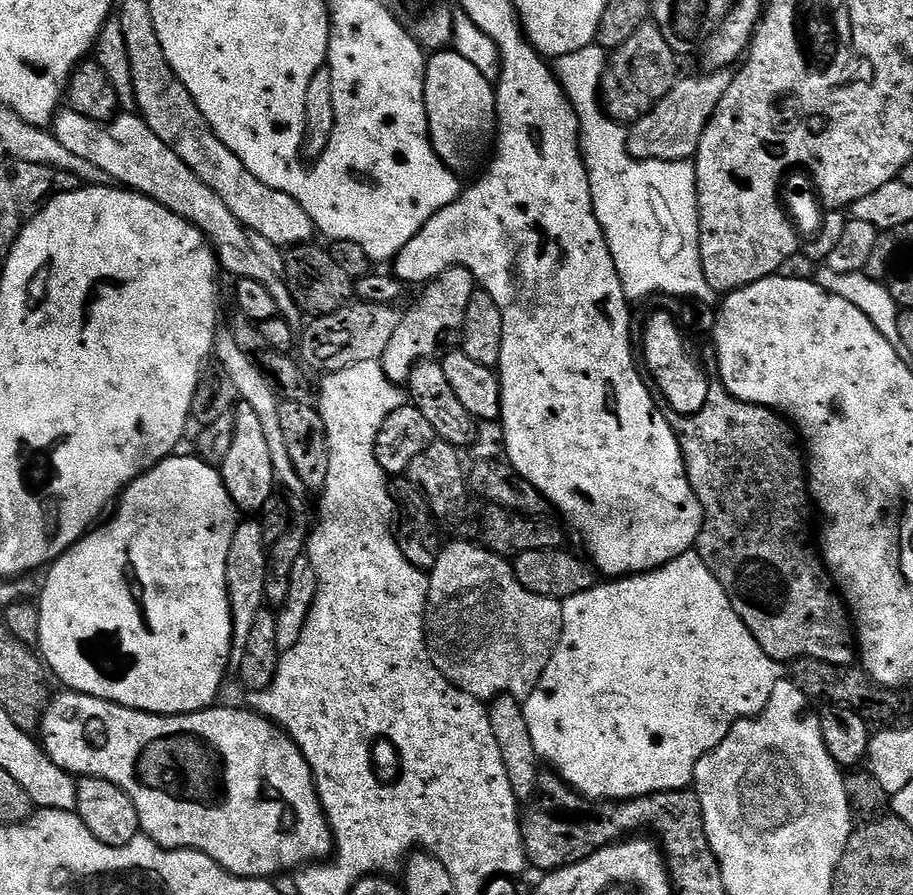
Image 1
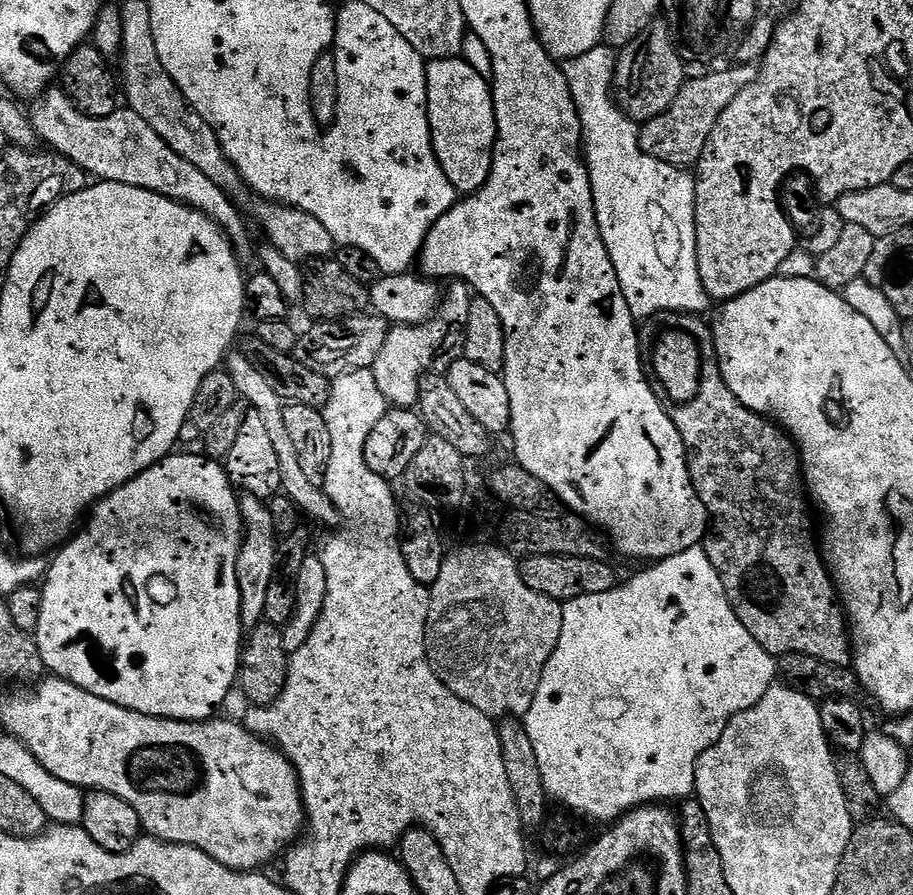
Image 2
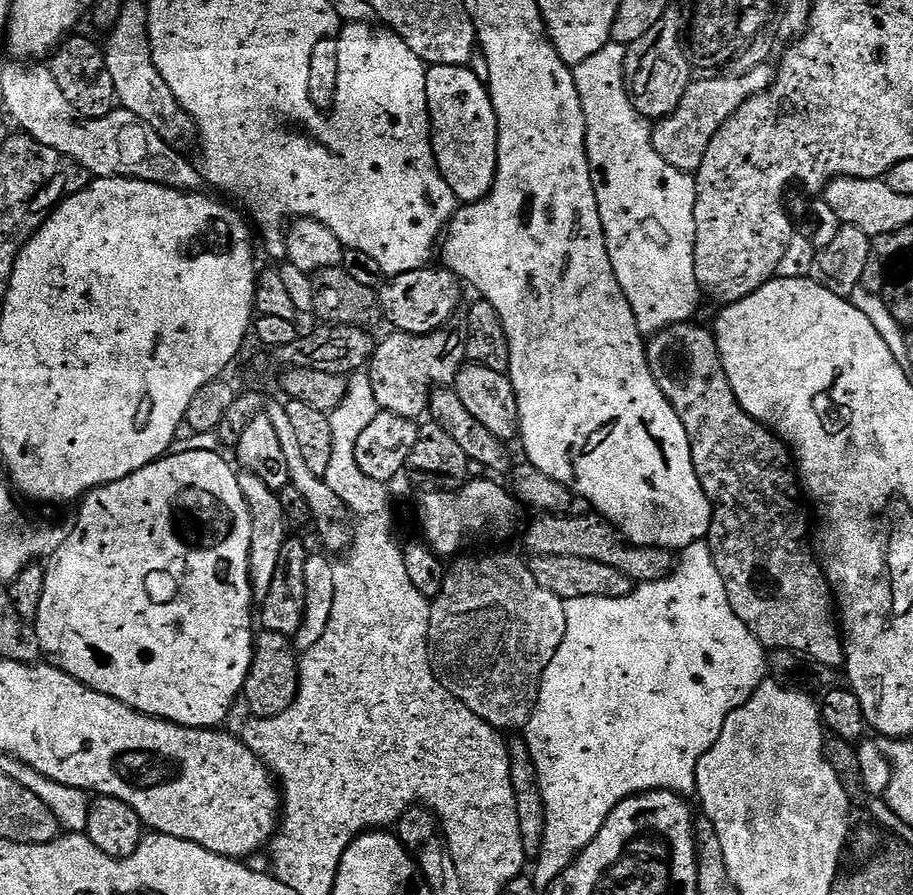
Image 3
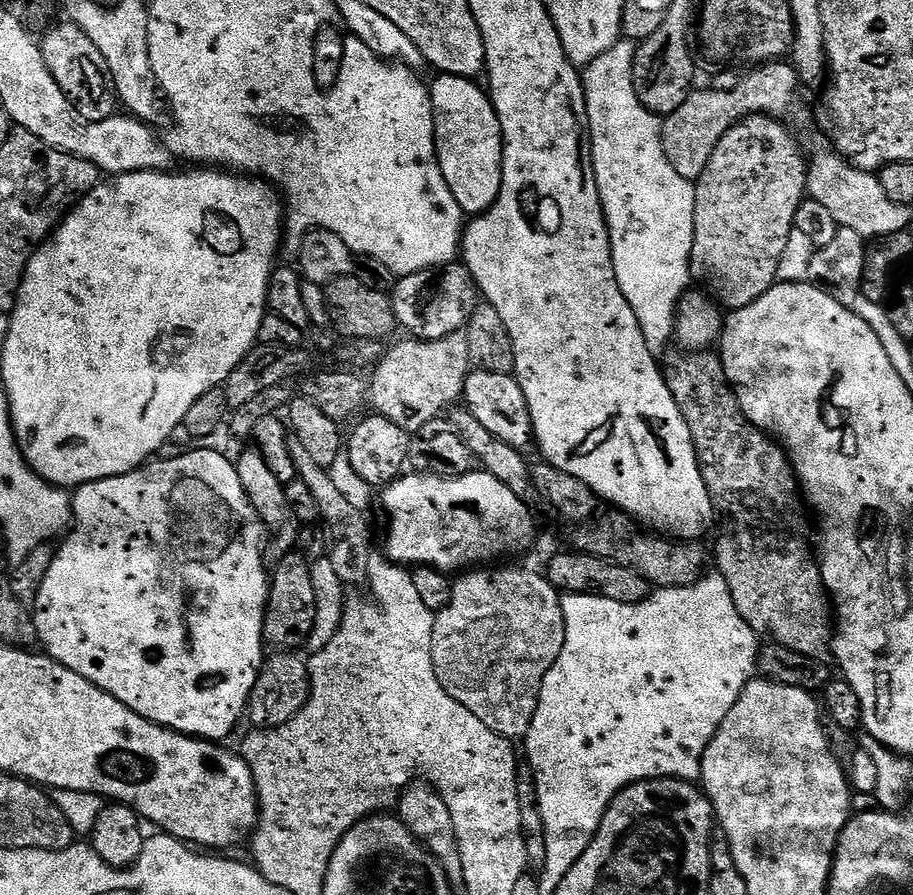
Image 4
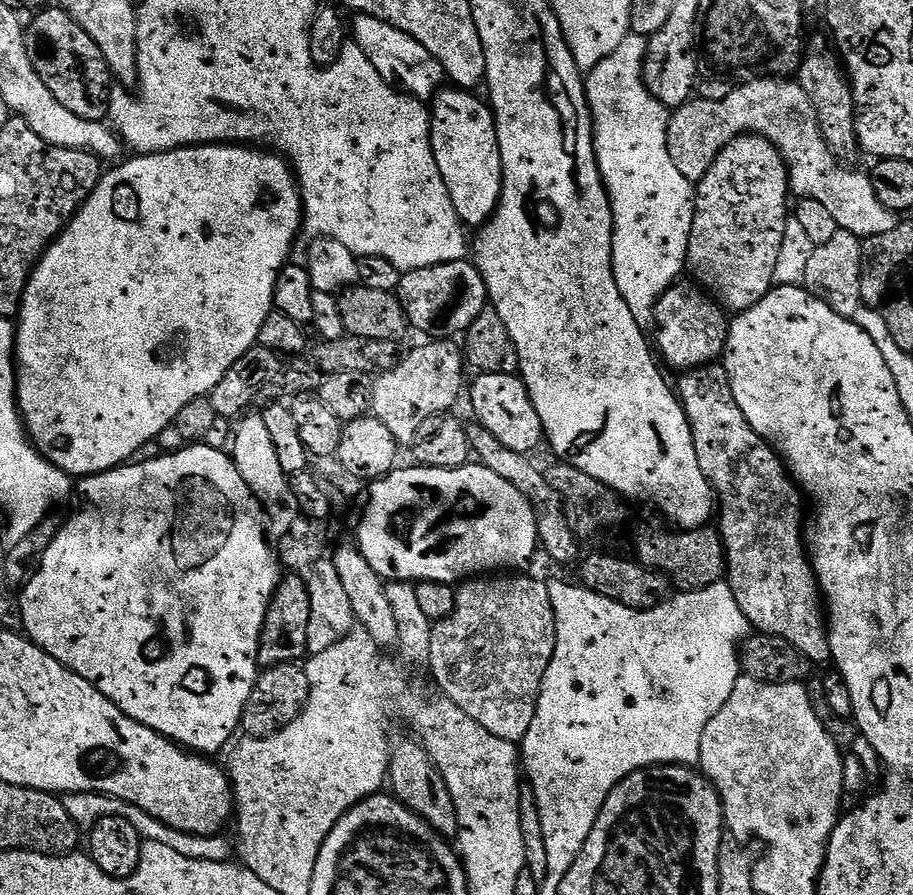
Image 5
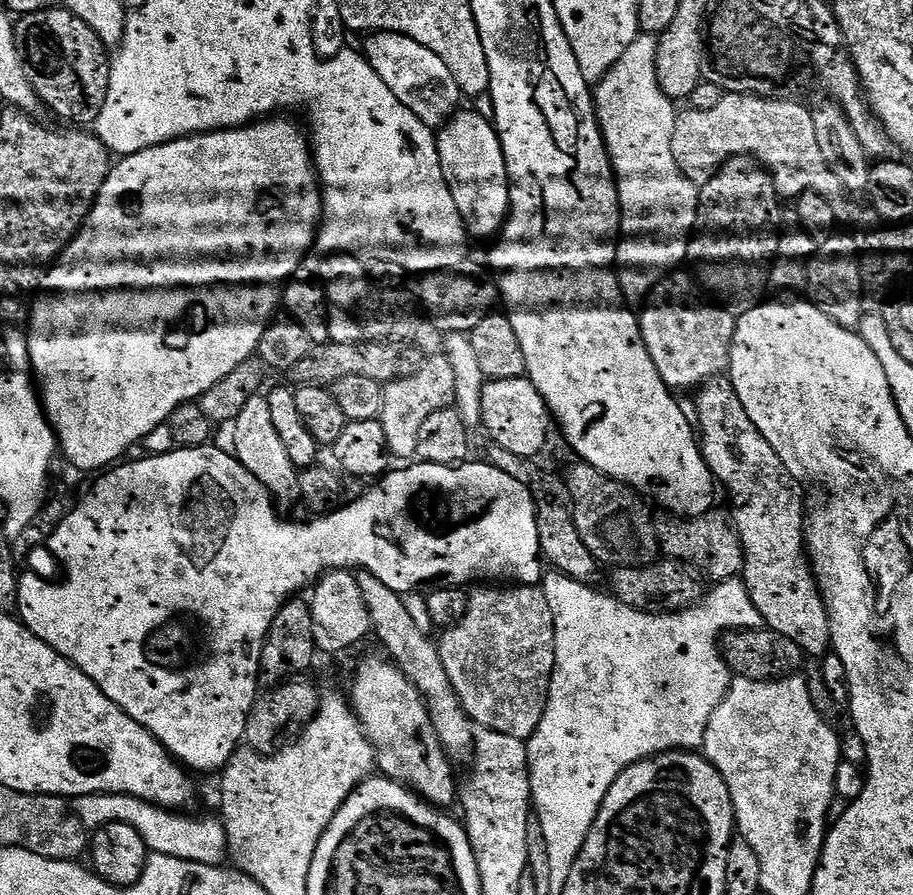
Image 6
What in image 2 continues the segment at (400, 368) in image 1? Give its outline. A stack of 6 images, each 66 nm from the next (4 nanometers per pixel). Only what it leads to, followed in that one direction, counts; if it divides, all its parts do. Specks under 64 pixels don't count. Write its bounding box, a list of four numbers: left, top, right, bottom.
[371,282,474,409]

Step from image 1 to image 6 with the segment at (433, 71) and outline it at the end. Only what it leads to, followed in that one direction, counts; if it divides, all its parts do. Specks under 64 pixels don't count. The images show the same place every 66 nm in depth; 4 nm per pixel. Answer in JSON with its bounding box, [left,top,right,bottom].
[436,111,510,237]

